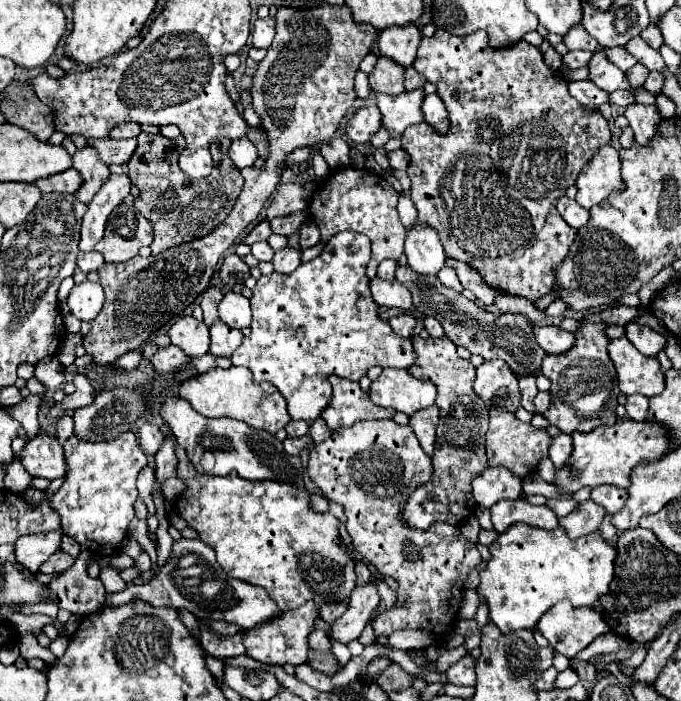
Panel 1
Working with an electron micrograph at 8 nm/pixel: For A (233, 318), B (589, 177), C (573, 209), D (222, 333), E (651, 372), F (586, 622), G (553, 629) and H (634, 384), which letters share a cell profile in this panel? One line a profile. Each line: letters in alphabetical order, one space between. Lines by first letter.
A
B
C
D
E H
F G

